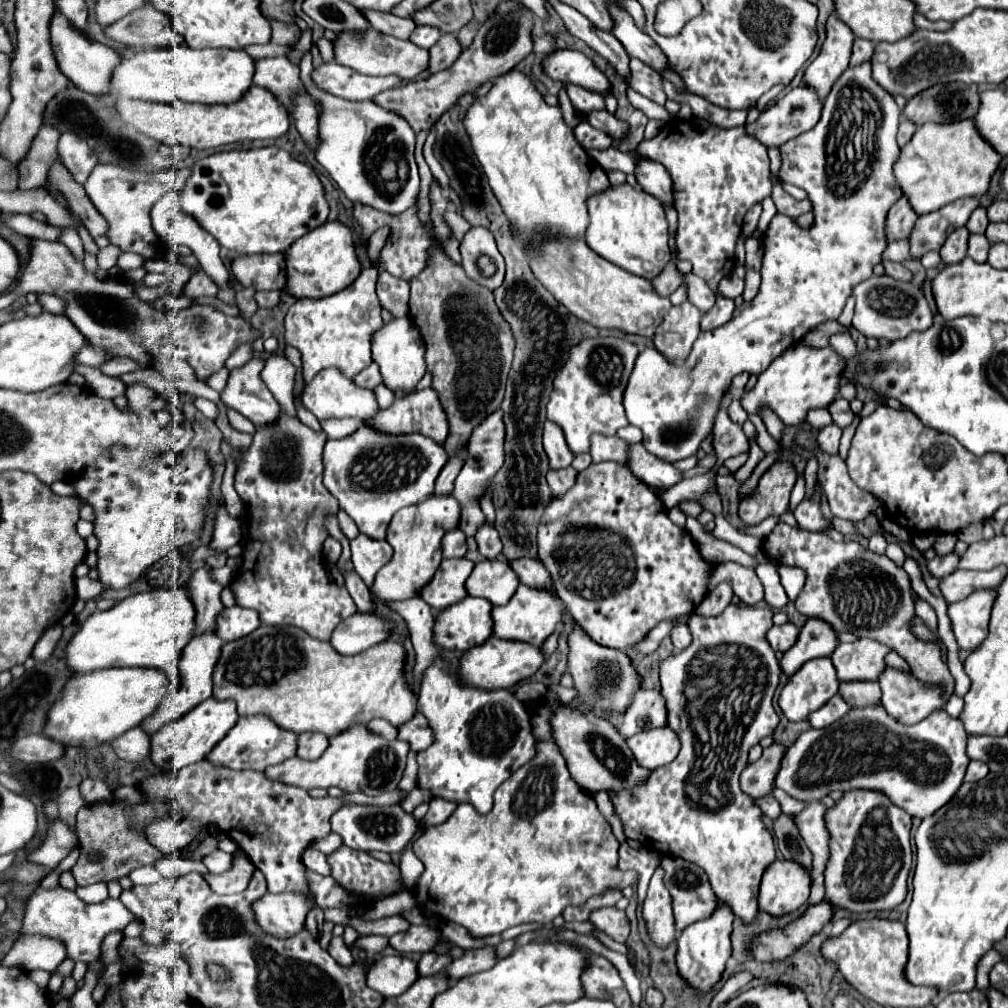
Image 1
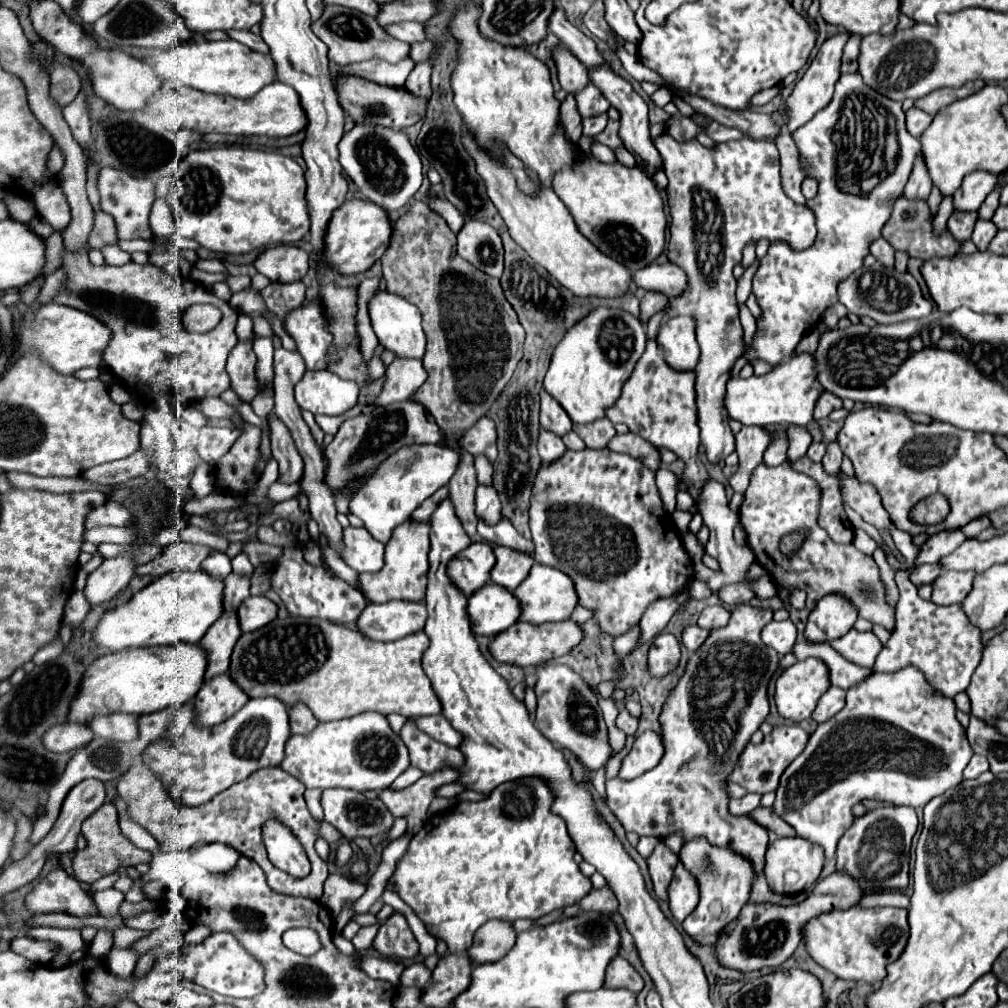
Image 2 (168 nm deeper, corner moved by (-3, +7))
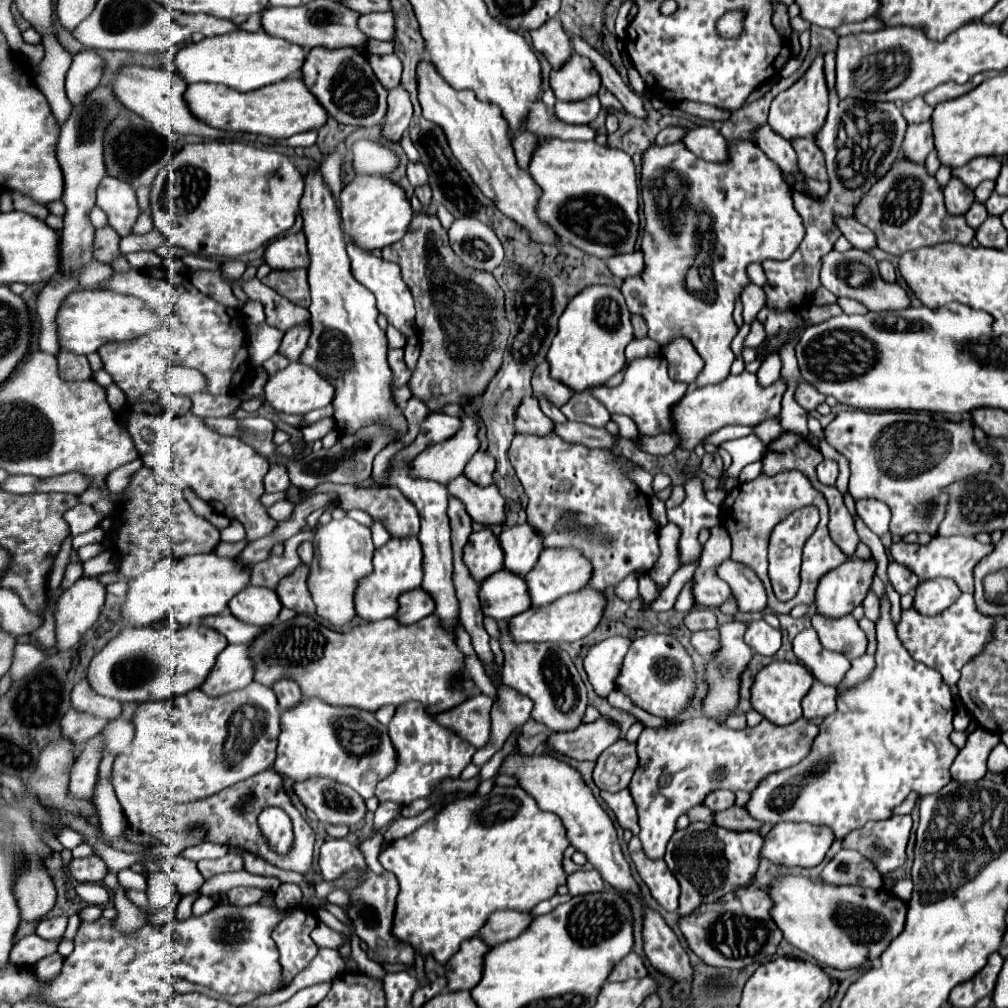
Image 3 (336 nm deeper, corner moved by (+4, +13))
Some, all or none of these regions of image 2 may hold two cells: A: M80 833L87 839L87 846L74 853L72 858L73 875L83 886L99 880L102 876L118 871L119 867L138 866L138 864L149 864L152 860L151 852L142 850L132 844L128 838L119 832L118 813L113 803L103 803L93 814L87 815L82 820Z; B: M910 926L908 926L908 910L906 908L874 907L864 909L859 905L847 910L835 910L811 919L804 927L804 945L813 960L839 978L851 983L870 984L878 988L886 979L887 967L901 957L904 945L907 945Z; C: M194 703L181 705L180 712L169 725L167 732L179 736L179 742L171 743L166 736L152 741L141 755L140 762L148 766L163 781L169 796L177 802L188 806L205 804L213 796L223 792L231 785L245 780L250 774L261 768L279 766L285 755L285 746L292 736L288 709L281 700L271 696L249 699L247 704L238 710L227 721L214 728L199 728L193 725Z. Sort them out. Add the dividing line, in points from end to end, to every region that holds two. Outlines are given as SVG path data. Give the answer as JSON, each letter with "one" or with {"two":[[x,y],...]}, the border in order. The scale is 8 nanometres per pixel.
{"A":"one","B":"one","C":"one"}

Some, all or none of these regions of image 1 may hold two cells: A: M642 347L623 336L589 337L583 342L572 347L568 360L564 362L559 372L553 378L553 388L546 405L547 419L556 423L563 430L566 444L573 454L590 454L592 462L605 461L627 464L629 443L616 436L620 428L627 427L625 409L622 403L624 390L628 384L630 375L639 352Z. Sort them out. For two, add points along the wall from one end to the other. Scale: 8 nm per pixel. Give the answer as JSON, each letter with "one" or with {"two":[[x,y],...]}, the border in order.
{"A":{"two":[[615,435],[594,433],[590,437],[590,445],[587,451]]}}

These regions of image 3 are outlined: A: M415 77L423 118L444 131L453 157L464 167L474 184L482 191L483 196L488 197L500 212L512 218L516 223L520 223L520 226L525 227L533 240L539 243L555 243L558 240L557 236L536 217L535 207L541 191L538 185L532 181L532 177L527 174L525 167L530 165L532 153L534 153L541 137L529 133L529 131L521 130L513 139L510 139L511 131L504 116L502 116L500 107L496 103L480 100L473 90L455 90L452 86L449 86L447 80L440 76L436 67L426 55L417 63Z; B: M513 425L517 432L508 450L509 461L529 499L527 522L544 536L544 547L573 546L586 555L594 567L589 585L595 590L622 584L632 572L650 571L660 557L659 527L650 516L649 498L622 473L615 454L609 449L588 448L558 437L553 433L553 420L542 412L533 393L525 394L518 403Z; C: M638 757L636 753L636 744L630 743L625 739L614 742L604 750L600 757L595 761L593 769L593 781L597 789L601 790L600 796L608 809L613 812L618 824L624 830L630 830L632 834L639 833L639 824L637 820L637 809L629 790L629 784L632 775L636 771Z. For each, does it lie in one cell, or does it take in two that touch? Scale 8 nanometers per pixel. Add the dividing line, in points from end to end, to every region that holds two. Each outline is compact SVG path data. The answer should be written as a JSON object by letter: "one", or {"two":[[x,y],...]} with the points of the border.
{"A":{"two":[[511,139],[510,142],[515,160],[519,166],[524,167]]},"B":{"two":[[517,431],[533,433],[535,435],[552,433]]},"C":{"two":[[628,789],[625,788],[615,792],[601,791]]}}

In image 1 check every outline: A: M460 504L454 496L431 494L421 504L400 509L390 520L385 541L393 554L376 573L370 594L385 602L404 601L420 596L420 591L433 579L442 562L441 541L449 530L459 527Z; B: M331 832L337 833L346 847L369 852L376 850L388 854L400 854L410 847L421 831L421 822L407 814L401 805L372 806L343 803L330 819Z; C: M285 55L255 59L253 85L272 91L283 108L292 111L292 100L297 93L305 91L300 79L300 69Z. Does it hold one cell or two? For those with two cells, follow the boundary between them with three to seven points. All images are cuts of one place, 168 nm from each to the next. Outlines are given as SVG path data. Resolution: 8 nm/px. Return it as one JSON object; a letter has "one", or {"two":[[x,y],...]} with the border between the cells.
{"A":"one","B":"one","C":"one"}

